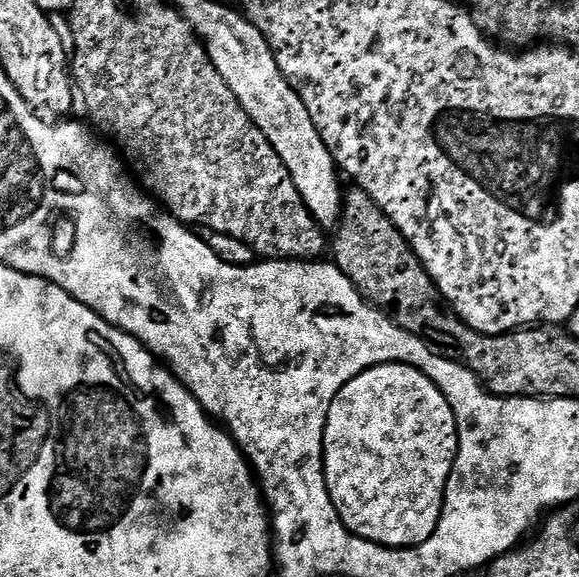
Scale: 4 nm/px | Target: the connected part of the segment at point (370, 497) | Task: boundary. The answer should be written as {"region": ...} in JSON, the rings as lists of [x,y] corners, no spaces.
{"region":[[[378,365],[366,369],[361,375],[349,379],[341,391],[333,399],[329,407],[329,415],[325,423],[325,439],[323,440],[323,474],[327,490],[331,496],[333,507],[341,519],[341,523],[354,537],[372,541],[378,545],[386,545],[388,549],[412,549],[415,545],[425,543],[433,535],[437,523],[443,514],[443,500],[447,494],[447,480],[455,466],[455,457],[459,453],[459,428],[453,415],[453,407],[449,407],[449,399],[441,395],[441,391],[414,365]]]}

